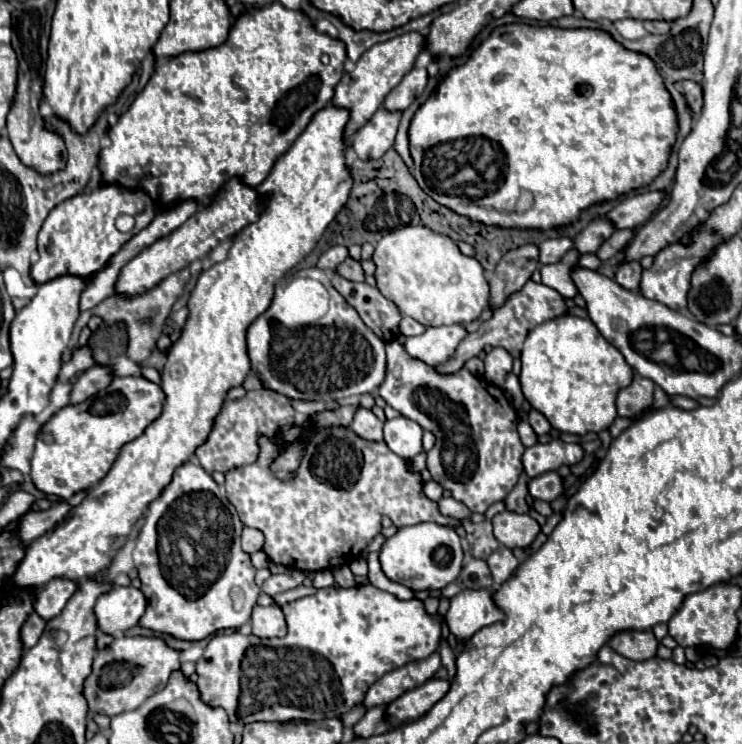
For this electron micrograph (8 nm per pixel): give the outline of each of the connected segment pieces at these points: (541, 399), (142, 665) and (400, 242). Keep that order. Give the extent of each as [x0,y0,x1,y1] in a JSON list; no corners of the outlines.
[[521,315,633,435],[83,637,181,717],[373,227,489,327]]

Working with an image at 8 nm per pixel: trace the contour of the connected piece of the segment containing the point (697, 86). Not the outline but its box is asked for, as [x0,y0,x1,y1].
[681,81,703,113]

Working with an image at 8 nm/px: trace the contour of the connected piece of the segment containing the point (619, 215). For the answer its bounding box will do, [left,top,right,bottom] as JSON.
[605,191,665,229]

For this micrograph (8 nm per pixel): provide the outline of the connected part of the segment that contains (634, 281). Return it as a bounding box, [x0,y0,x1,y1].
[615,261,641,291]

